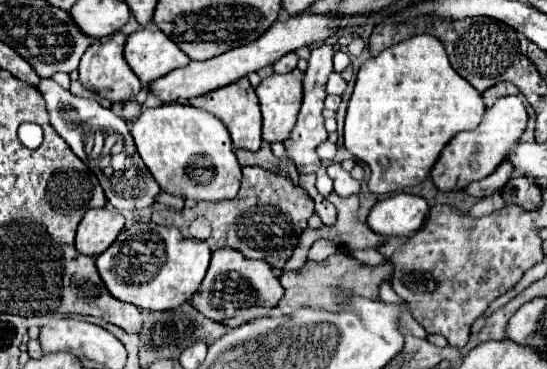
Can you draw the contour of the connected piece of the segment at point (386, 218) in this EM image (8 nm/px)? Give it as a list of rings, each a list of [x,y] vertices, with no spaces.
[[[398,193],[378,201],[372,207],[366,225],[378,235],[410,237],[424,225],[426,215],[428,203],[422,197]]]

